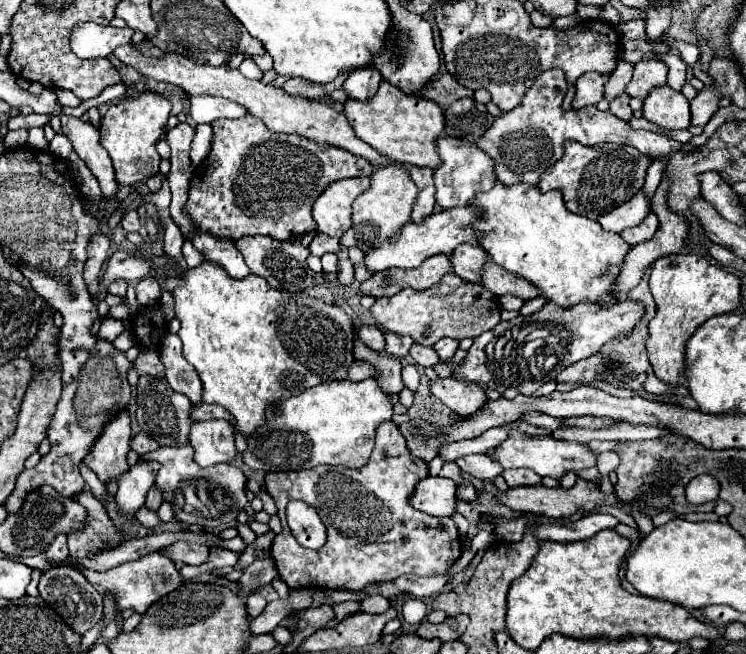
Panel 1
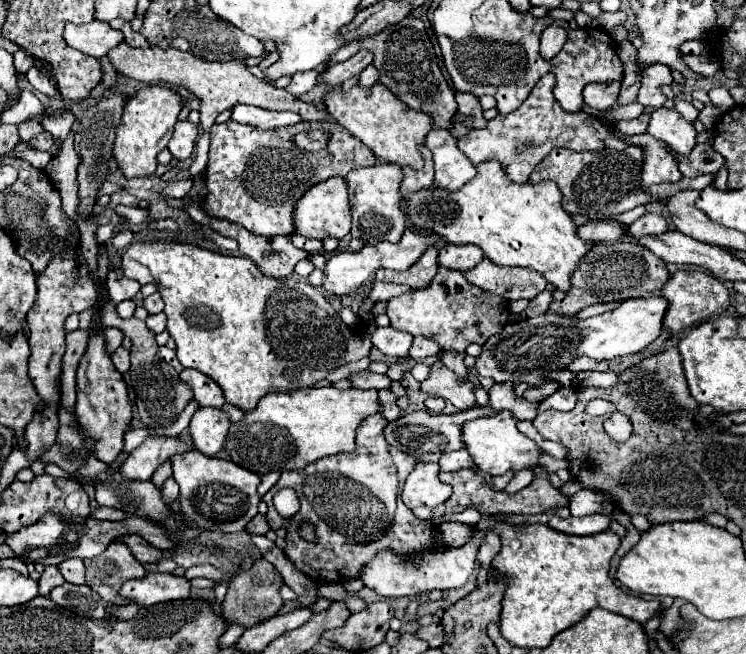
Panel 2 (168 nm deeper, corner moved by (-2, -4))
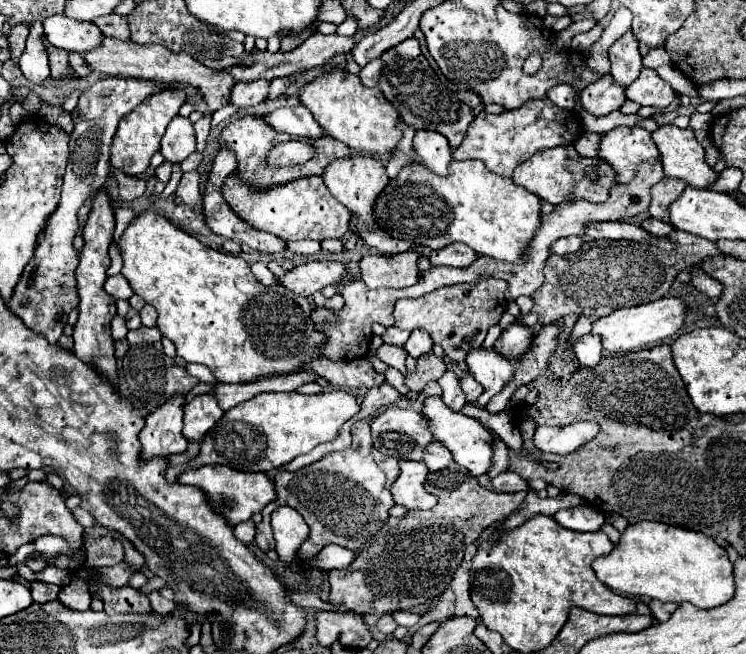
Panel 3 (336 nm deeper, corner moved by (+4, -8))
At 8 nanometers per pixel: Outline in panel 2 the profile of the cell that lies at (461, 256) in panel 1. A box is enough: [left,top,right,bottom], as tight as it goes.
[439,244,483,272]

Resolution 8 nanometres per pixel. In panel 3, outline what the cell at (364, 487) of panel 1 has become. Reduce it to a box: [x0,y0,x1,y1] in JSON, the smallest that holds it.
[255,420,395,562]

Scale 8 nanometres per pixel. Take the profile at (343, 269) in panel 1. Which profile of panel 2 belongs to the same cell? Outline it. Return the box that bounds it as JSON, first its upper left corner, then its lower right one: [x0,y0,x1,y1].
[323,230,443,296]

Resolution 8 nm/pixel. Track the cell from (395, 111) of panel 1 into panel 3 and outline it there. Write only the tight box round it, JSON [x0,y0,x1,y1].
[301,68,403,156]

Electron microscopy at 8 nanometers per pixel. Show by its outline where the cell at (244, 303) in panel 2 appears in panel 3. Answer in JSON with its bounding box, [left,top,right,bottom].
[119,210,327,384]

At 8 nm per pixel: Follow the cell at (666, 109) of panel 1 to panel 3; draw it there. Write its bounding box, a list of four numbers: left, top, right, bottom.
[651,124,717,188]

